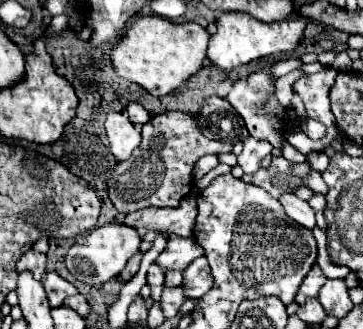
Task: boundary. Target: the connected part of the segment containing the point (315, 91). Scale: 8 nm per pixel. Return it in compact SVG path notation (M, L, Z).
M329 66L317 74L301 76L293 86L305 104L307 116L321 122L327 128L335 128L335 116L329 110L329 90L335 82L335 76L337 70Z

